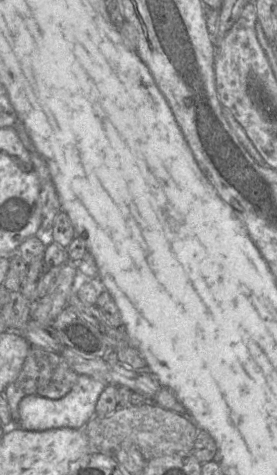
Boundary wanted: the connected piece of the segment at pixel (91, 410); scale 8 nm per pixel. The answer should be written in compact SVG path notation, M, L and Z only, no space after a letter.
M78 375L70 392L60 399L53 400L37 395L25 396L19 404L17 426L28 431L44 431L63 427L83 429L95 415L96 403L104 388L105 384L102 381L87 375Z

